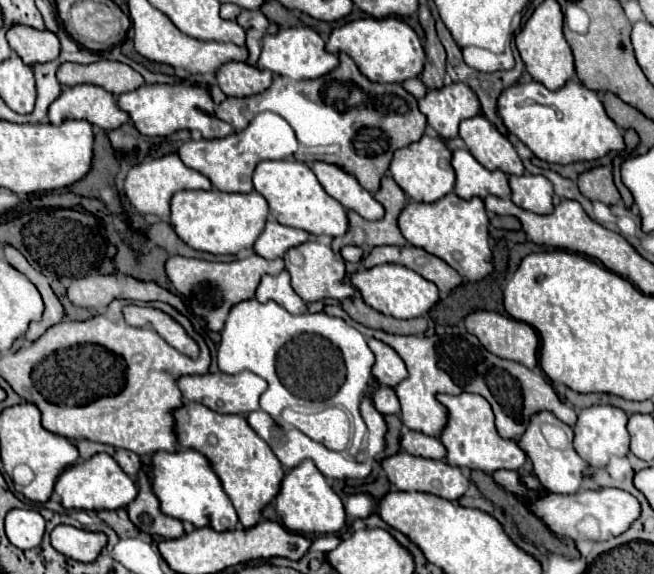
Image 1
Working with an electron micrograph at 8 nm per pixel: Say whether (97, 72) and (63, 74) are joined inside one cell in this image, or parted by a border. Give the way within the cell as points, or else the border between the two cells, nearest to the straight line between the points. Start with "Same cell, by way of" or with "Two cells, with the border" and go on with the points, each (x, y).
Same cell, by way of (80, 73)

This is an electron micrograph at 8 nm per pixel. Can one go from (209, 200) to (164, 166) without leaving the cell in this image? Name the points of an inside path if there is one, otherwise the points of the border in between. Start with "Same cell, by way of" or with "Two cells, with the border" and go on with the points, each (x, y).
Two cells, with the border (169, 221), (171, 214), (171, 199), (173, 198), (173, 195), (175, 193), (184, 190), (208, 191), (214, 188)

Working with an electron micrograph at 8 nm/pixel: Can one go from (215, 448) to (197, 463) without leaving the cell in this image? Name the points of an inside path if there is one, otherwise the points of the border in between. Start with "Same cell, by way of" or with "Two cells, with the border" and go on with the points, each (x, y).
Two cells, with the border (179, 449), (191, 448), (199, 451), (199, 453), (203, 453), (209, 459), (233, 505)

